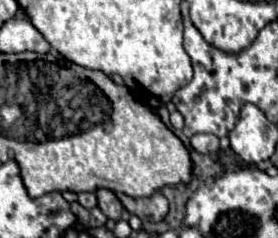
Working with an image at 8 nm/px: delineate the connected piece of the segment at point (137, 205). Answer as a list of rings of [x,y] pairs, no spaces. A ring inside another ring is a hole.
[[[159,192],[153,198],[131,198],[125,194],[117,194],[121,204],[129,210],[129,214],[139,216],[147,222],[161,222],[167,216],[167,198]]]

